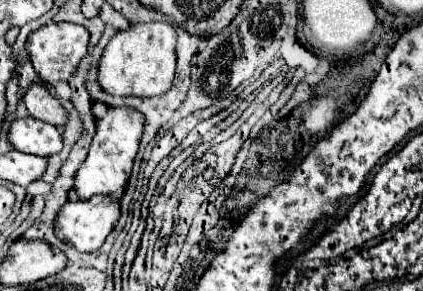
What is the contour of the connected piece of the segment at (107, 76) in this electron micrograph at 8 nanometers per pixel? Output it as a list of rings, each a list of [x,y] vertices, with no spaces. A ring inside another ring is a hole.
[[[134,23],[116,33],[104,49],[98,81],[112,95],[154,97],[170,91],[176,71],[176,29],[170,23]]]

